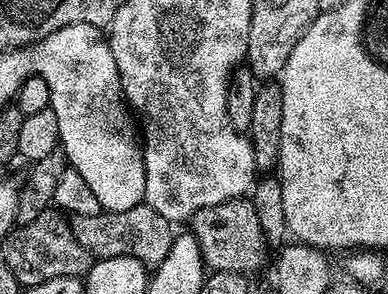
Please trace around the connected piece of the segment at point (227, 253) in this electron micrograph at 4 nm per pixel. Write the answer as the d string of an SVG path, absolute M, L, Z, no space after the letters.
M240 197L200 210L192 216L188 228L199 244L205 267L211 271L252 274L266 258L264 231L251 199Z

